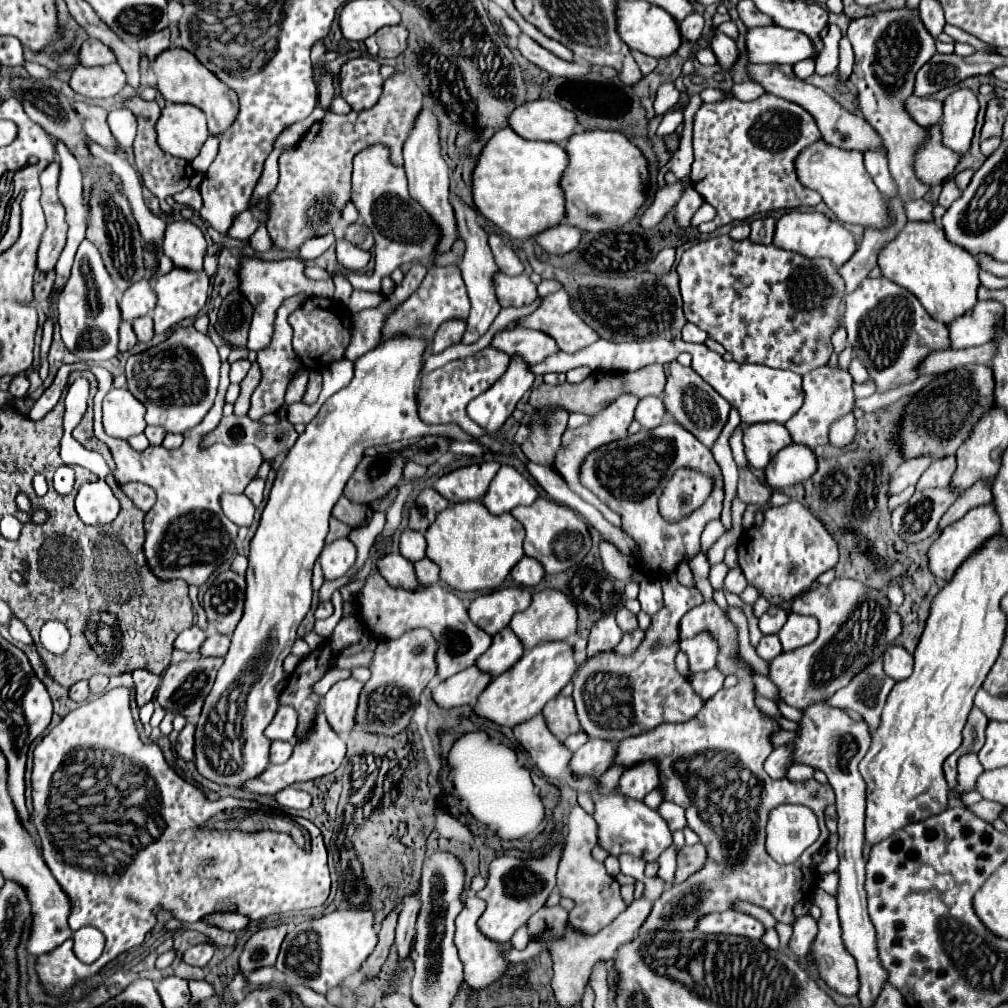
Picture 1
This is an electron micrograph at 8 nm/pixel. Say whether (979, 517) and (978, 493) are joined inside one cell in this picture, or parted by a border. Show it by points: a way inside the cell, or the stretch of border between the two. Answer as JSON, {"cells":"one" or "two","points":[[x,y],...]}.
{"cells":"two","points":[[941,530],[965,516],[973,508],[992,504]]}

